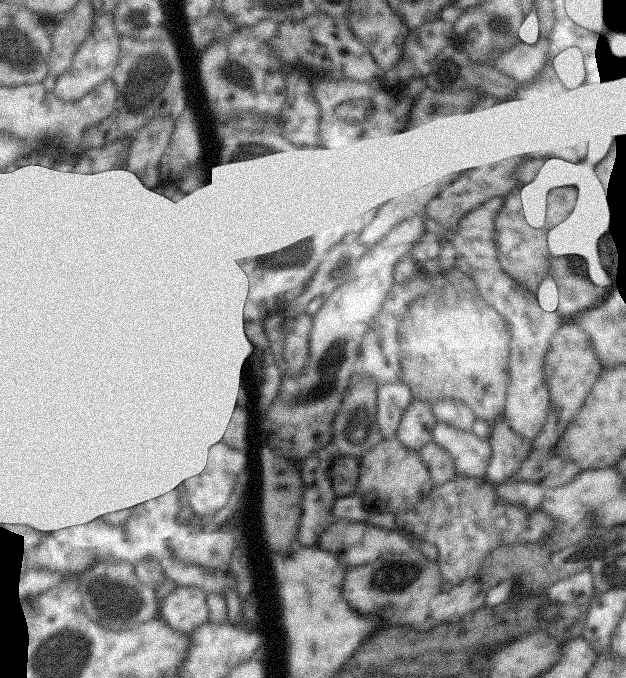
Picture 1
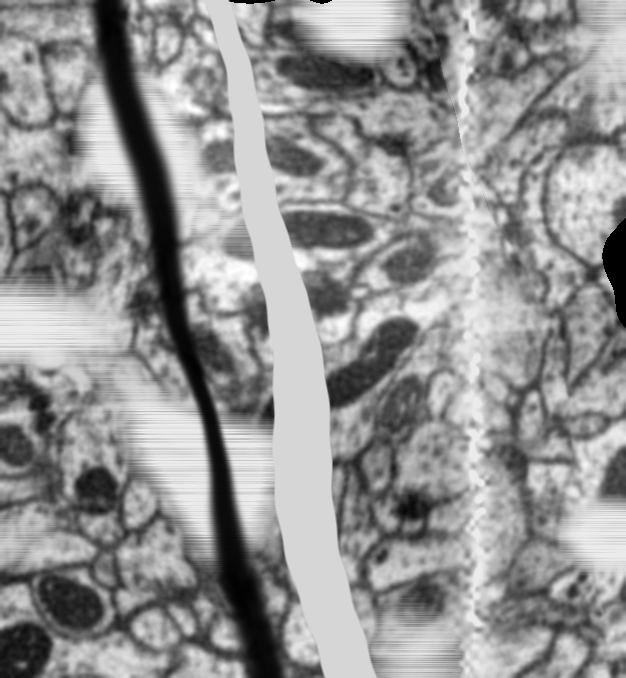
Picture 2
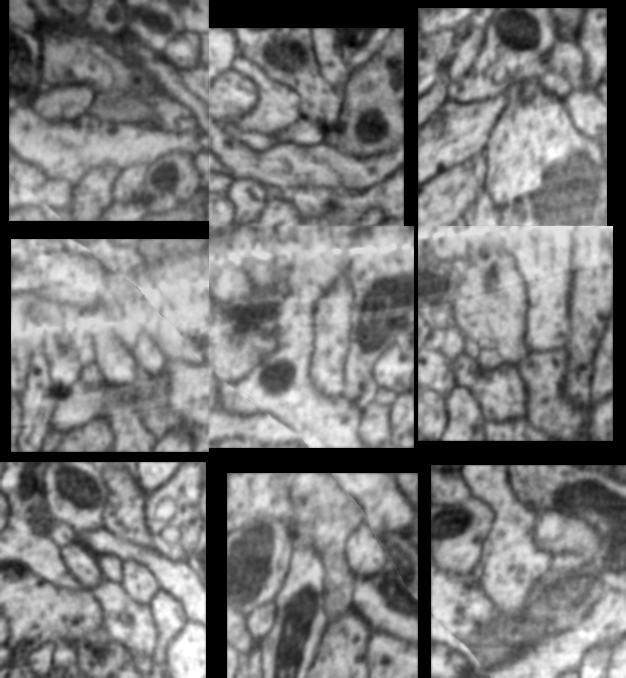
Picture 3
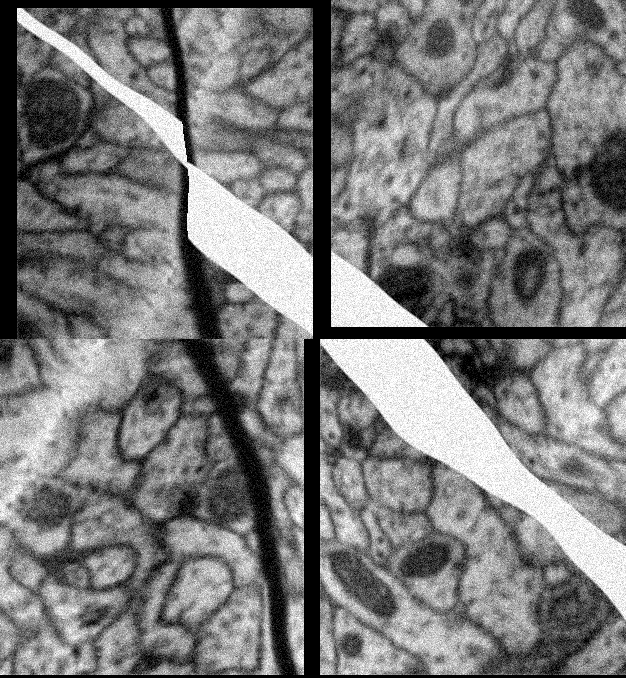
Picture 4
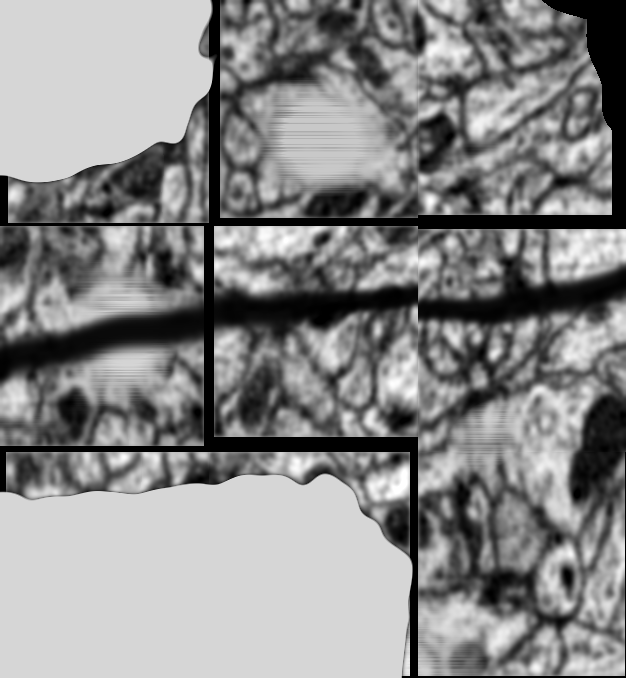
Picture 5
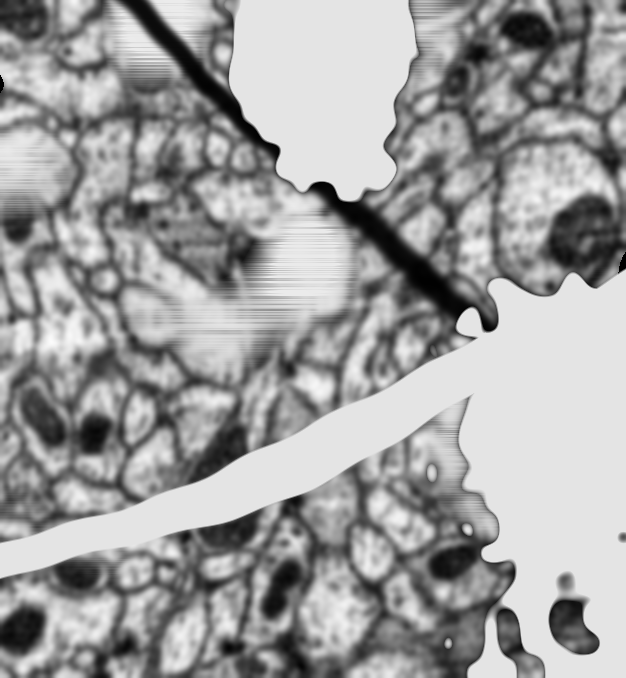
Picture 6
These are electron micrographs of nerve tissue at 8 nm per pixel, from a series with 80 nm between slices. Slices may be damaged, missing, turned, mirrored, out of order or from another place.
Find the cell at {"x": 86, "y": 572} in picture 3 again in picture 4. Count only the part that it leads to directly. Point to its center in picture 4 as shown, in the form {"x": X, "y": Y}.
{"x": 30, "y": 572}

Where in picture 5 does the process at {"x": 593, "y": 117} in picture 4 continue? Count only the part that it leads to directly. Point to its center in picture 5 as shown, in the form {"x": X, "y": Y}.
{"x": 596, "y": 263}

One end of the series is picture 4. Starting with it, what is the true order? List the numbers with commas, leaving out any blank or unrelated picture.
4, 3, 6, 1, 2, 5

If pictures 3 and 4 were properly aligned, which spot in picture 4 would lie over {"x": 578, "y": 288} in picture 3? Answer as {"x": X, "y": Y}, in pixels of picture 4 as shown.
{"x": 618, "y": 278}

